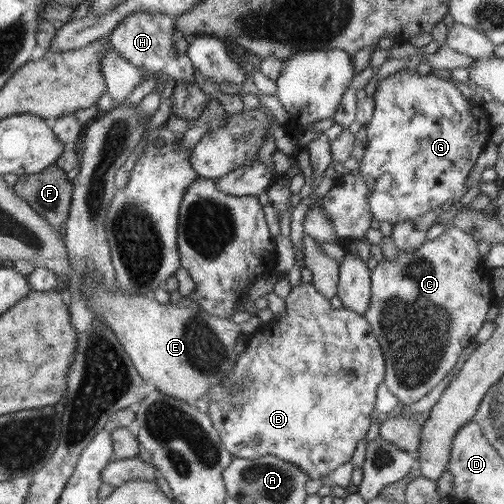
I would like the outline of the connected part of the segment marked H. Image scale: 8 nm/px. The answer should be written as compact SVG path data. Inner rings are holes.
M135 12L124 17L124 20L107 38L109 45L132 66L136 66L142 74L151 72L161 76L172 76L176 85L194 82L195 66L185 54L174 48L175 18L160 12Z

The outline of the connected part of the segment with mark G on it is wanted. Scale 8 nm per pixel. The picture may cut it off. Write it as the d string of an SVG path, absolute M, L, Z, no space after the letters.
M407 69L380 79L373 98L373 117L364 127L366 152L358 168L368 186L373 217L394 226L439 209L446 203L459 206L460 198L471 187L469 176L472 167L486 144L495 138L494 121L486 113L485 106L467 99L449 80Z

